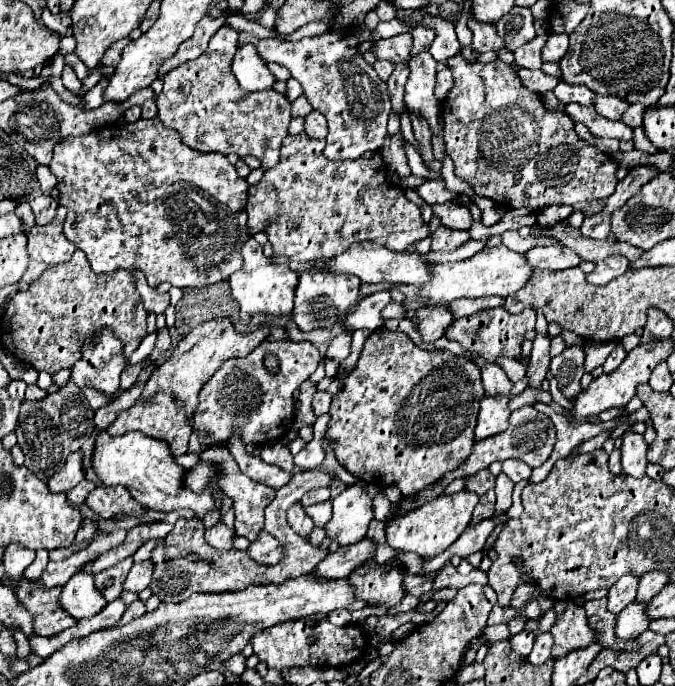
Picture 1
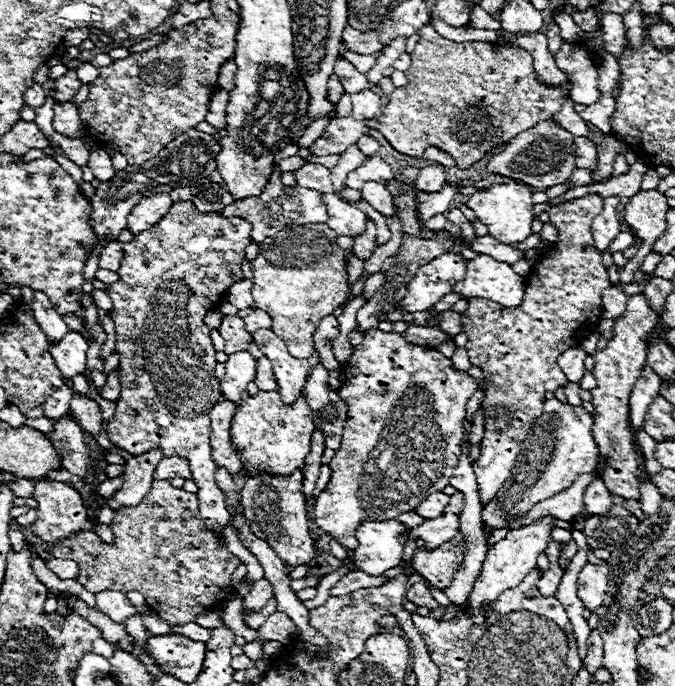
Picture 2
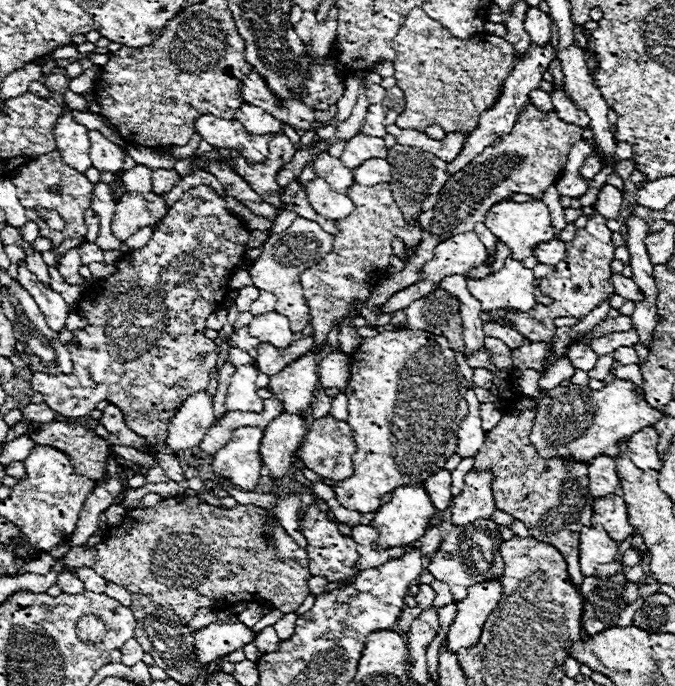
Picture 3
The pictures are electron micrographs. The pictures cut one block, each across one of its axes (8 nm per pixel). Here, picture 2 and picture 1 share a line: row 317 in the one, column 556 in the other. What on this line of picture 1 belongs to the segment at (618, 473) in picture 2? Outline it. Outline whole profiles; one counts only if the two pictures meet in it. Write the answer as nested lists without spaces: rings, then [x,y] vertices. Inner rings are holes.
[[[568,604],[564,614],[554,622],[552,626],[554,646],[552,646],[552,658],[560,658],[566,652],[590,646],[598,640],[598,634],[594,628],[590,628],[586,620],[586,612],[578,604]]]

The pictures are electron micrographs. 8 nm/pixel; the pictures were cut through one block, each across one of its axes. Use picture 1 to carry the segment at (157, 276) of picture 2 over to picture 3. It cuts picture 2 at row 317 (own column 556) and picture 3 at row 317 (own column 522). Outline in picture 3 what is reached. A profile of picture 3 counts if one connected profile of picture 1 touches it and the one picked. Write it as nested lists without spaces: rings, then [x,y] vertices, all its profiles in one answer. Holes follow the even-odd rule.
[[[198,186],[198,188],[190,188],[188,192],[184,192],[182,198],[168,210],[166,218],[164,218],[162,222],[156,224],[156,228],[154,228],[154,232],[152,232],[148,244],[142,246],[142,248],[136,248],[134,252],[130,252],[132,258],[128,258],[126,264],[116,264],[116,274],[112,274],[112,276],[106,278],[106,280],[94,282],[94,286],[92,286],[90,290],[84,292],[84,296],[82,296],[82,300],[80,300],[80,304],[78,304],[78,314],[84,316],[84,318],[88,320],[88,326],[86,326],[84,330],[74,332],[74,338],[80,342],[80,348],[76,348],[76,346],[66,346],[66,348],[70,350],[72,358],[74,358],[74,372],[68,374],[68,376],[66,376],[66,374],[42,374],[42,372],[36,372],[34,378],[32,378],[32,390],[34,390],[34,392],[40,392],[40,394],[44,396],[44,402],[46,402],[54,412],[58,412],[58,414],[62,414],[62,416],[66,416],[66,418],[82,418],[82,416],[88,416],[100,400],[108,400],[110,404],[114,404],[114,406],[118,406],[118,408],[122,410],[124,420],[126,420],[126,426],[128,426],[132,432],[136,432],[138,436],[146,438],[148,444],[162,444],[162,442],[166,440],[166,436],[168,436],[168,422],[170,422],[170,418],[174,416],[174,412],[178,412],[178,408],[182,406],[182,402],[184,402],[188,396],[206,390],[208,384],[210,384],[210,380],[212,380],[210,372],[212,372],[212,368],[216,366],[216,360],[218,360],[218,346],[216,346],[210,338],[204,336],[204,322],[206,322],[206,318],[208,318],[214,310],[218,310],[218,308],[224,304],[226,294],[228,294],[228,292],[226,292],[226,290],[228,290],[228,280],[230,280],[230,276],[232,276],[232,270],[234,270],[234,268],[238,266],[238,262],[242,262],[244,256],[246,256],[248,238],[250,238],[250,232],[246,230],[246,226],[244,226],[236,216],[232,216],[232,214],[226,210],[224,200],[218,198],[218,196],[214,194],[212,188],[208,188],[208,186]]]

